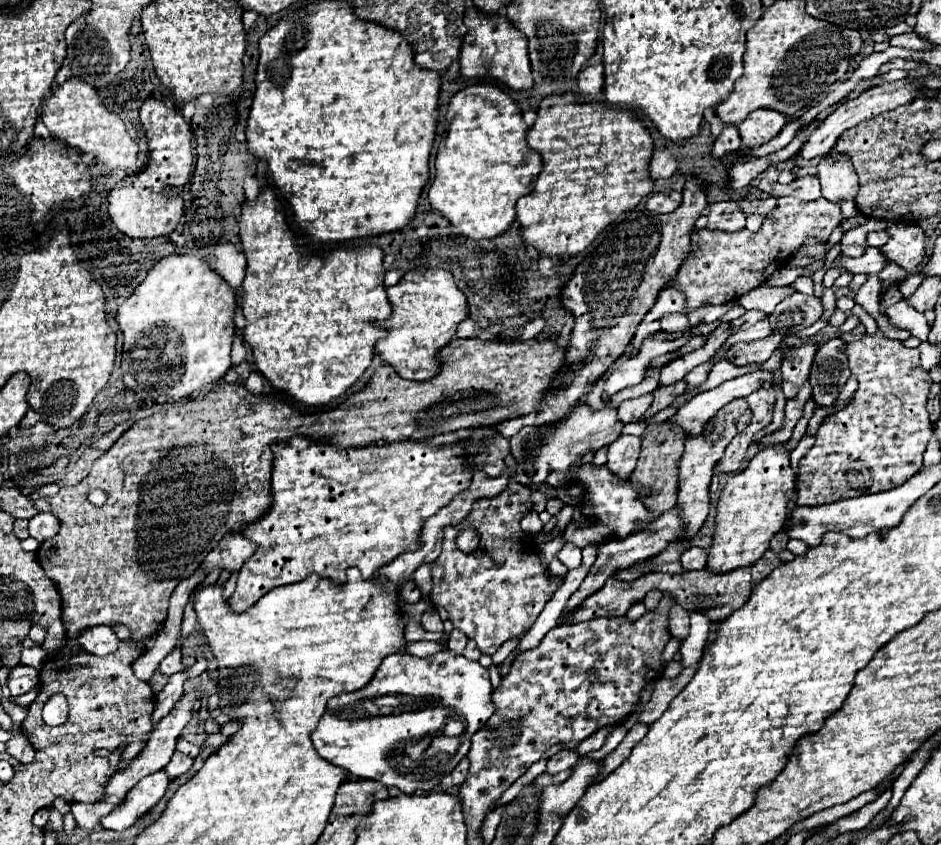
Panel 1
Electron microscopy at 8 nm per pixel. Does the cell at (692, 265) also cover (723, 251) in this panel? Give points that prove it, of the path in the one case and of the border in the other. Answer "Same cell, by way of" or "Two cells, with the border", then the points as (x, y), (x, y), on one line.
Same cell, by way of (706, 256)

